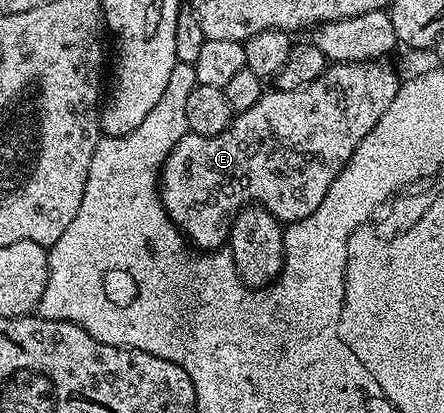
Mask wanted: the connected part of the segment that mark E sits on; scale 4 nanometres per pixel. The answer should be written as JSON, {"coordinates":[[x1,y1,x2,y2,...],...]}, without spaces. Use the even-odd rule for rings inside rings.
{"coordinates":[[387,60,337,62,328,65,327,69,321,72,321,76,317,76,317,80,306,82,304,86,298,86,292,90,268,89,257,100,257,104,253,104,253,108,235,114,230,124,217,136,201,136,190,132,181,136,181,140,177,140,175,147,167,153,167,159,163,161,163,169,159,172,159,198,163,201,163,207,167,210,168,219,183,231,192,247,203,252,218,250,228,241,231,221,238,216,239,211,244,206,252,204,261,206,268,210,280,224,301,224,311,217,311,213,317,208,317,204,321,204,321,200,325,198,325,192,335,185,335,180,341,172,341,168,345,166,349,156,357,148,357,144,361,144,361,140,365,140,365,136,369,136,373,124,377,124,377,120,381,120,382,114,385,113,385,108,389,108,393,104,393,96,397,96,400,85,401,77,399,78,398,72,387,63]]}

